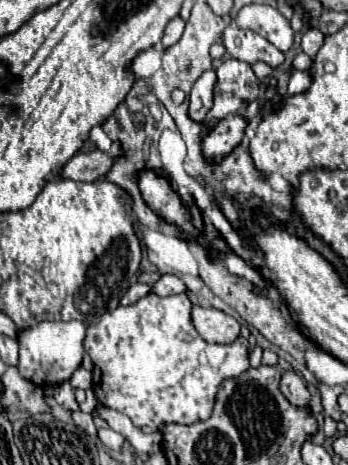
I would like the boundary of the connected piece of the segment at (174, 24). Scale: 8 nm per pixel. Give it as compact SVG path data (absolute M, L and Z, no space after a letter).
M180 17L172 19L172 21L168 23L168 27L166 27L166 31L164 31L162 47L164 47L164 49L170 49L172 45L176 45L176 41L180 41L182 33L184 33L184 21L182 21Z

